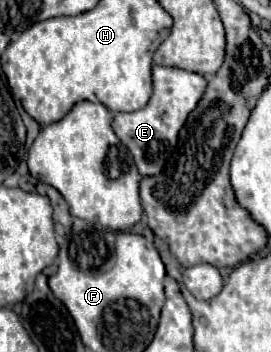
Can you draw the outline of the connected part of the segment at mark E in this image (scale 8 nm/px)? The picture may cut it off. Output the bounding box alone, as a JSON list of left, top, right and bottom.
[113,66,207,176]

